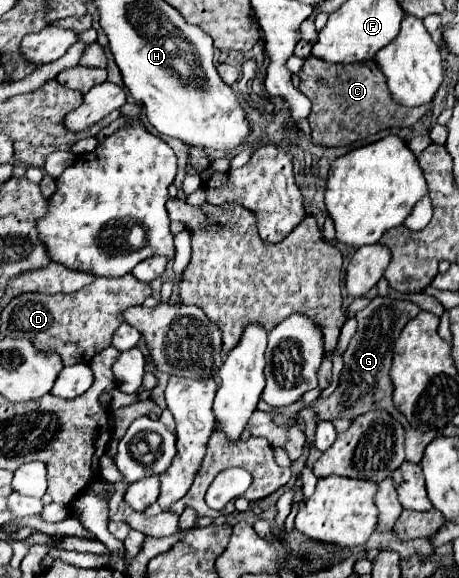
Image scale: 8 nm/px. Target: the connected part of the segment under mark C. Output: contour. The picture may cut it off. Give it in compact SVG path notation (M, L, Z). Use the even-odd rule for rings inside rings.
M309 56L299 72L299 80L299 90L313 106L307 122L311 126L313 144L319 146L347 146L357 140L365 140L369 134L377 134L379 130L413 126L431 108L429 104L419 108L397 106L389 94L383 72L373 60L357 64L327 64Z

